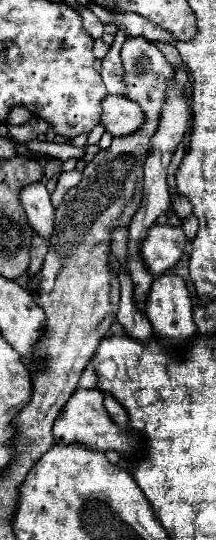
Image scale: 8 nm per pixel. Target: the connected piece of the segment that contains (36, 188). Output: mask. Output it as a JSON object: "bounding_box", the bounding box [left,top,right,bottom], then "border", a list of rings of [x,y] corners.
{"bounding_box":[19,181,55,237],"border":[[[37,181],[37,183],[29,183],[29,185],[21,187],[19,201],[27,213],[27,219],[29,219],[29,225],[33,227],[33,231],[39,233],[41,237],[49,237],[53,231],[55,211],[51,207],[45,185]]]}

